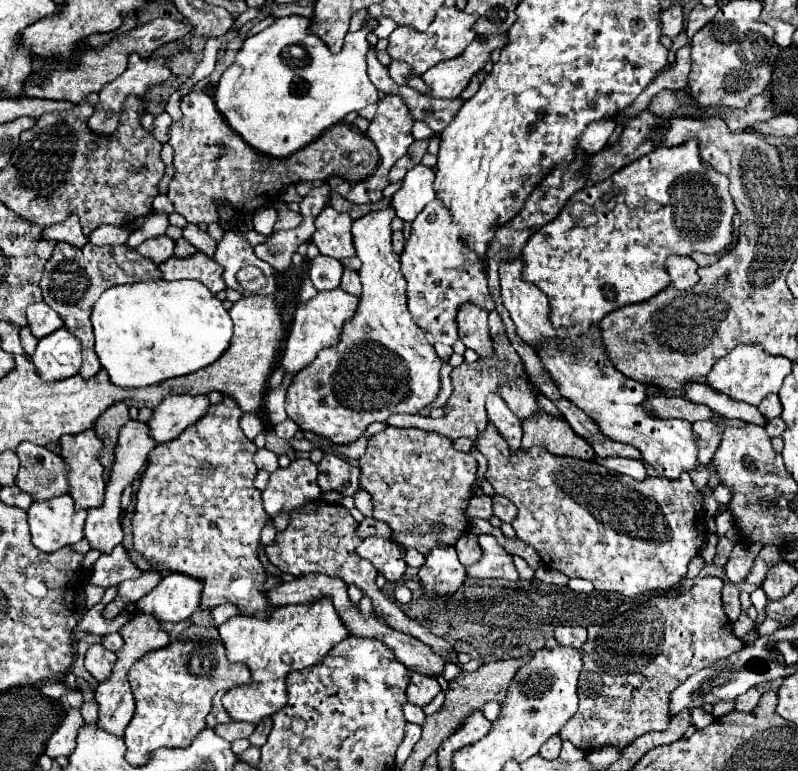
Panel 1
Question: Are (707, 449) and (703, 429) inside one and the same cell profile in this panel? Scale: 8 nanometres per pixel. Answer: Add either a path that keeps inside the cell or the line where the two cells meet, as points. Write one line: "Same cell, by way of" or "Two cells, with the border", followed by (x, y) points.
Same cell, by way of (714, 437)

